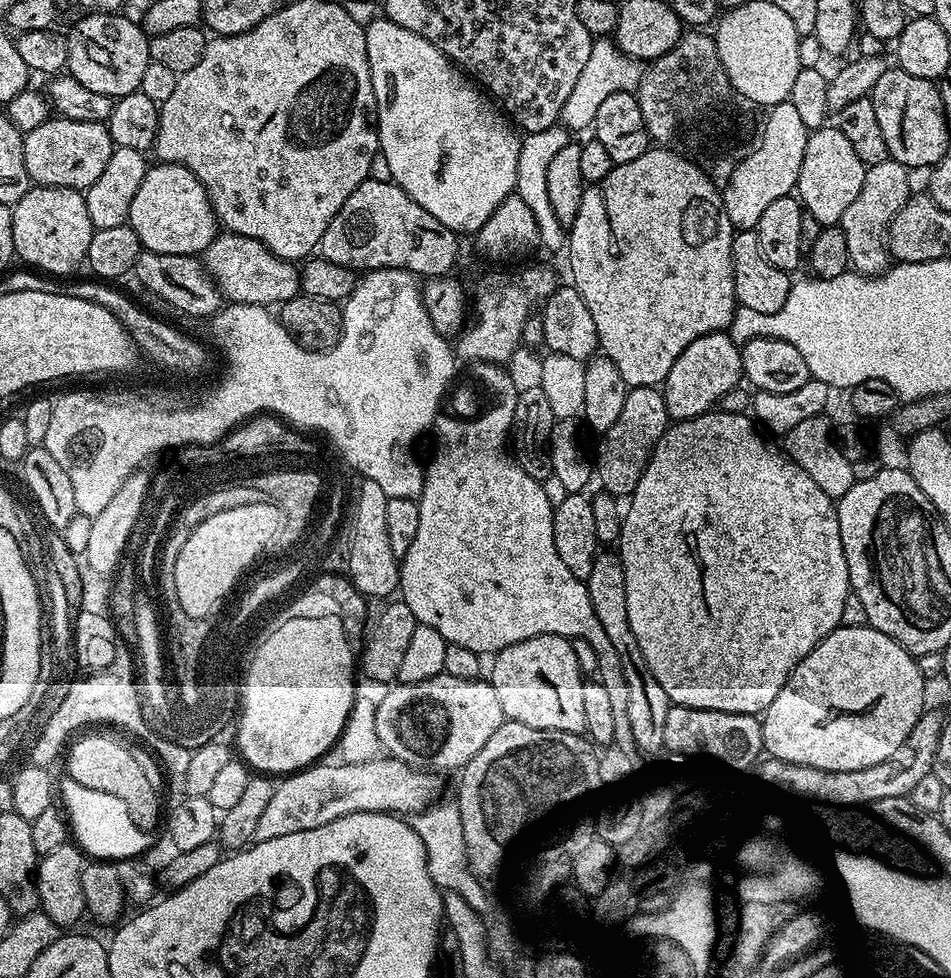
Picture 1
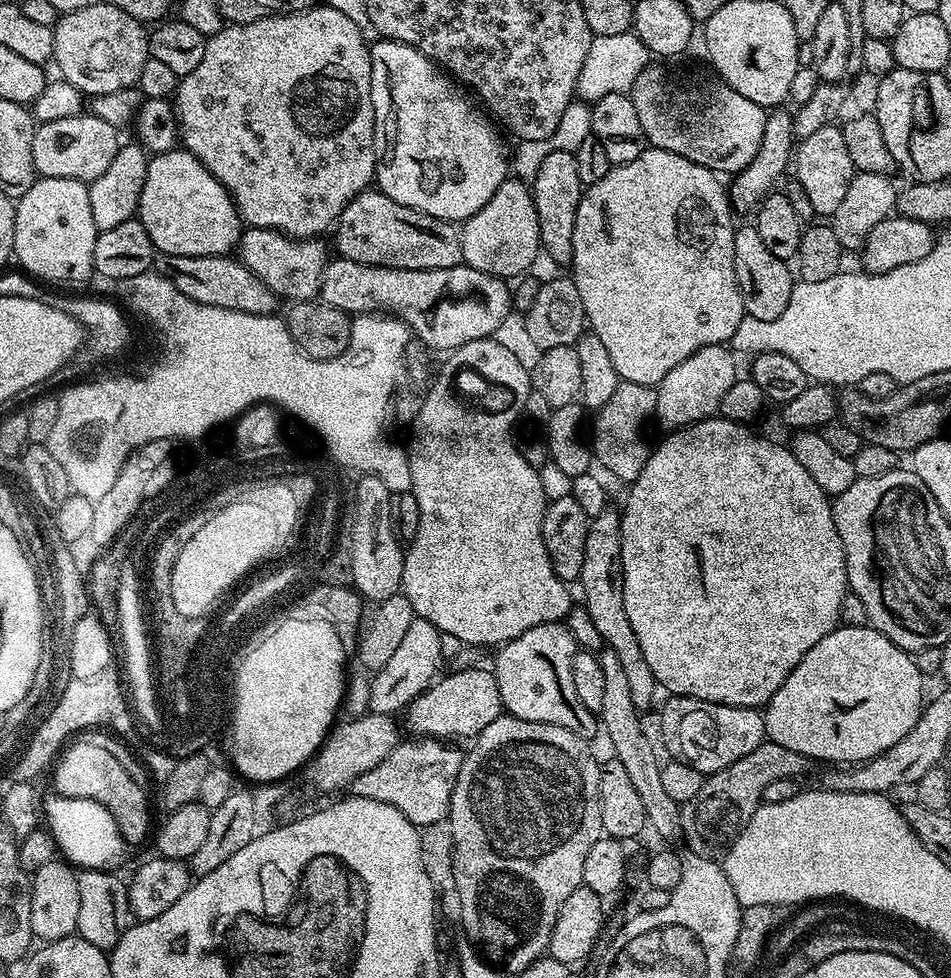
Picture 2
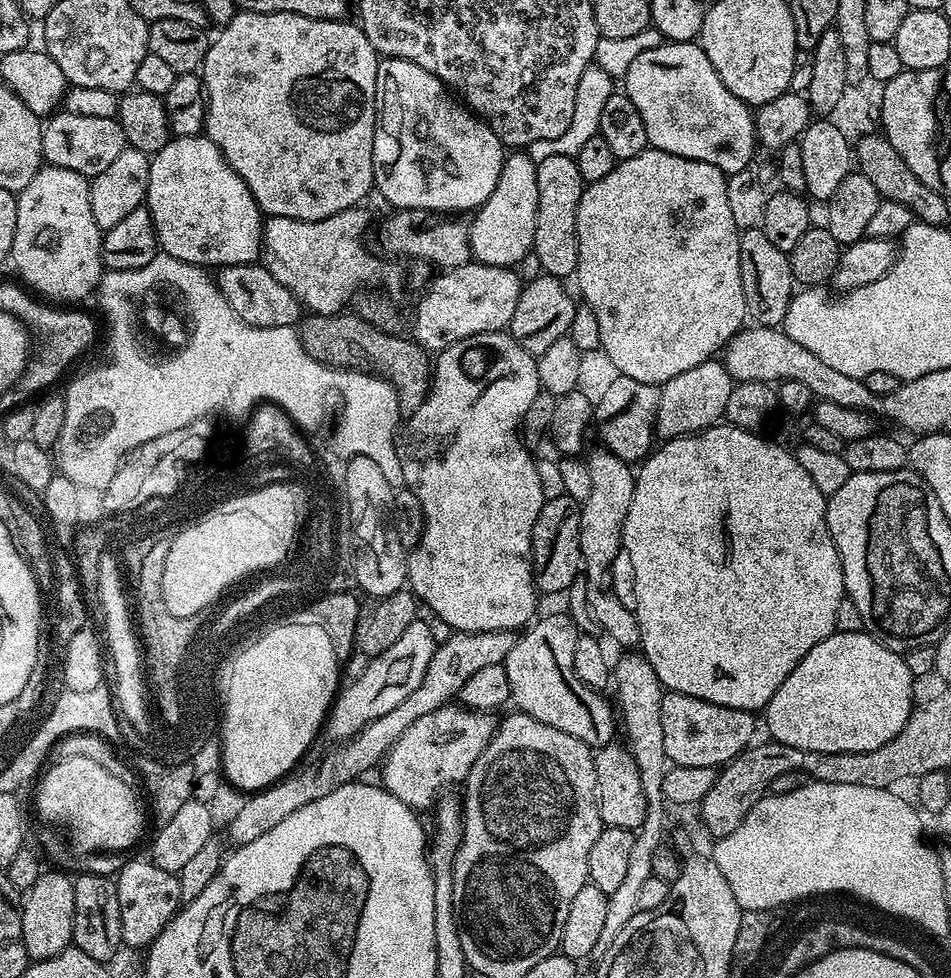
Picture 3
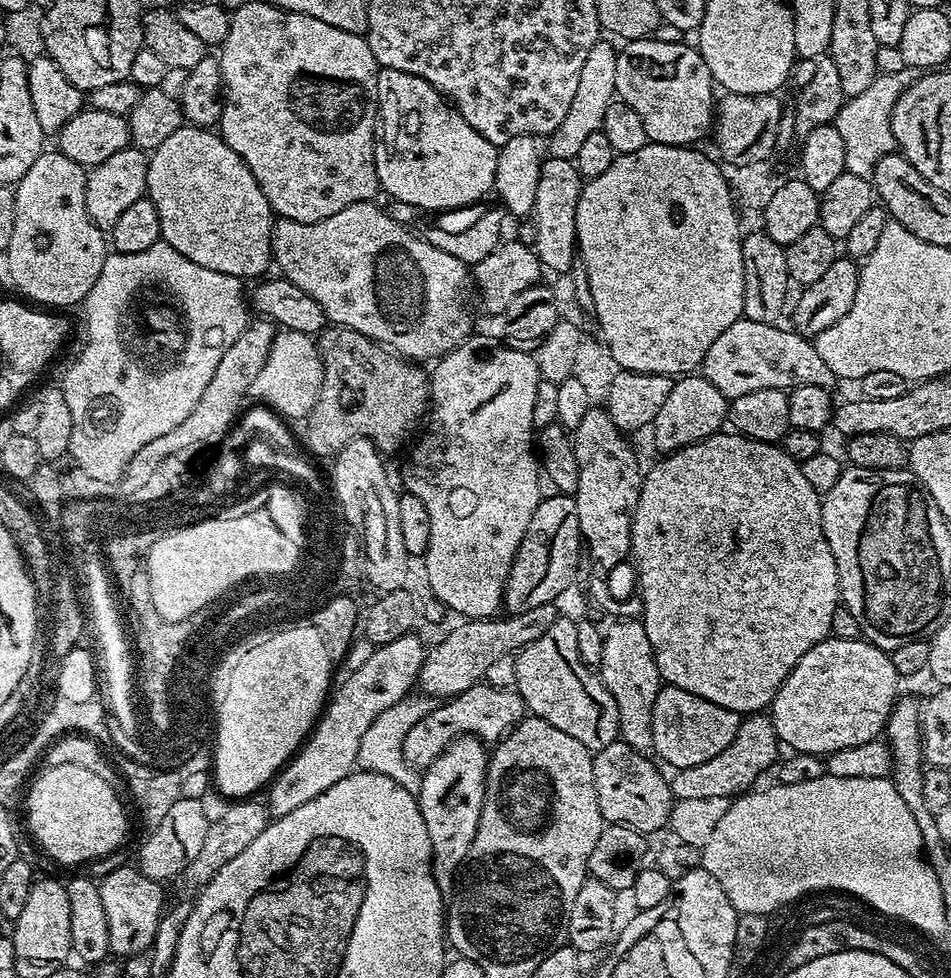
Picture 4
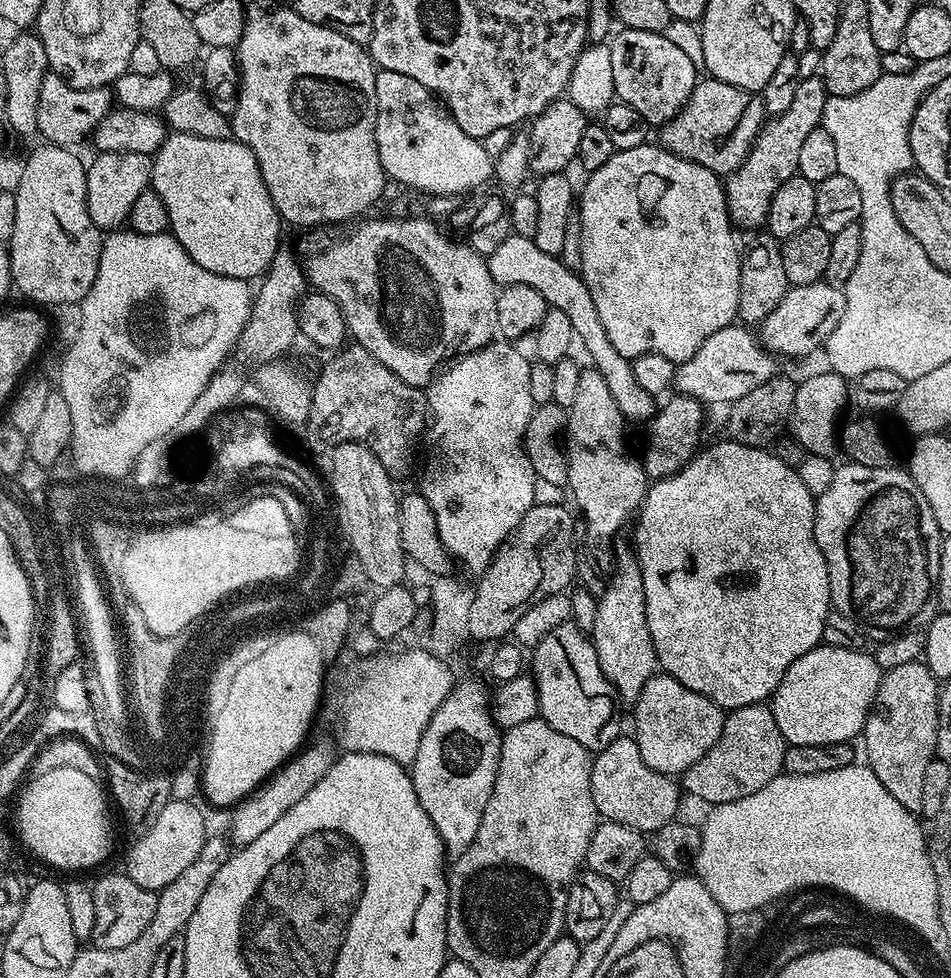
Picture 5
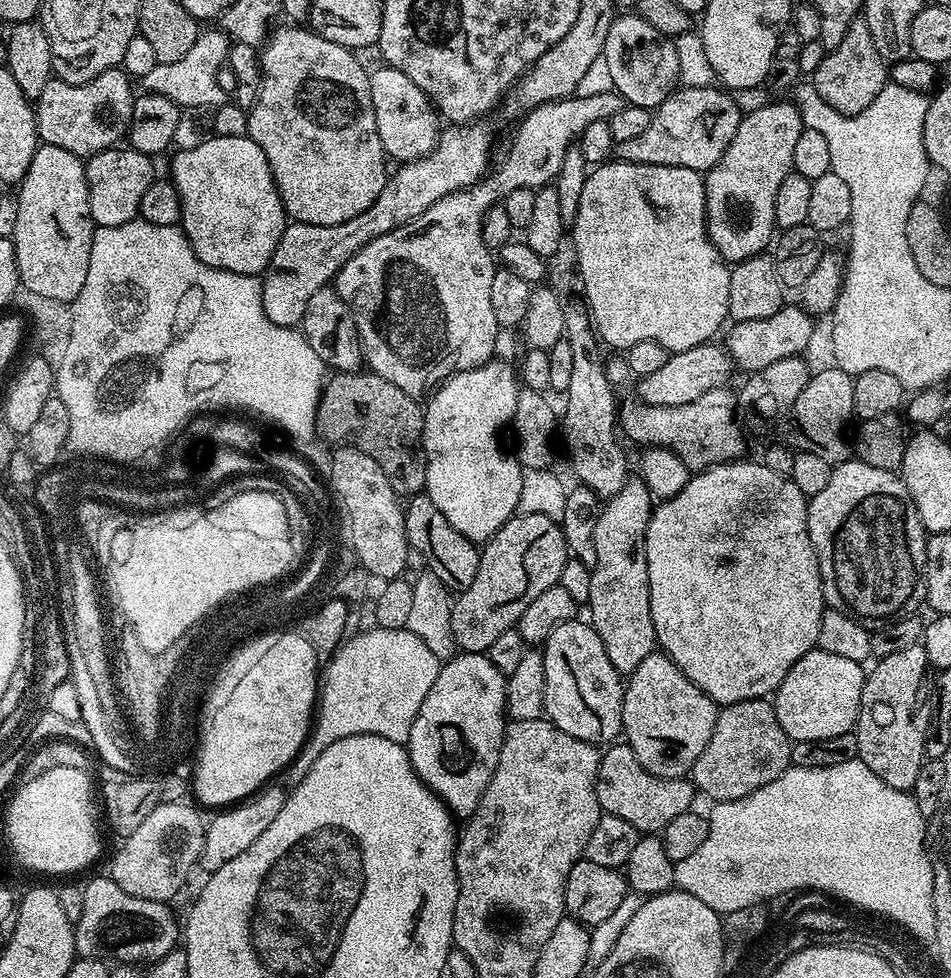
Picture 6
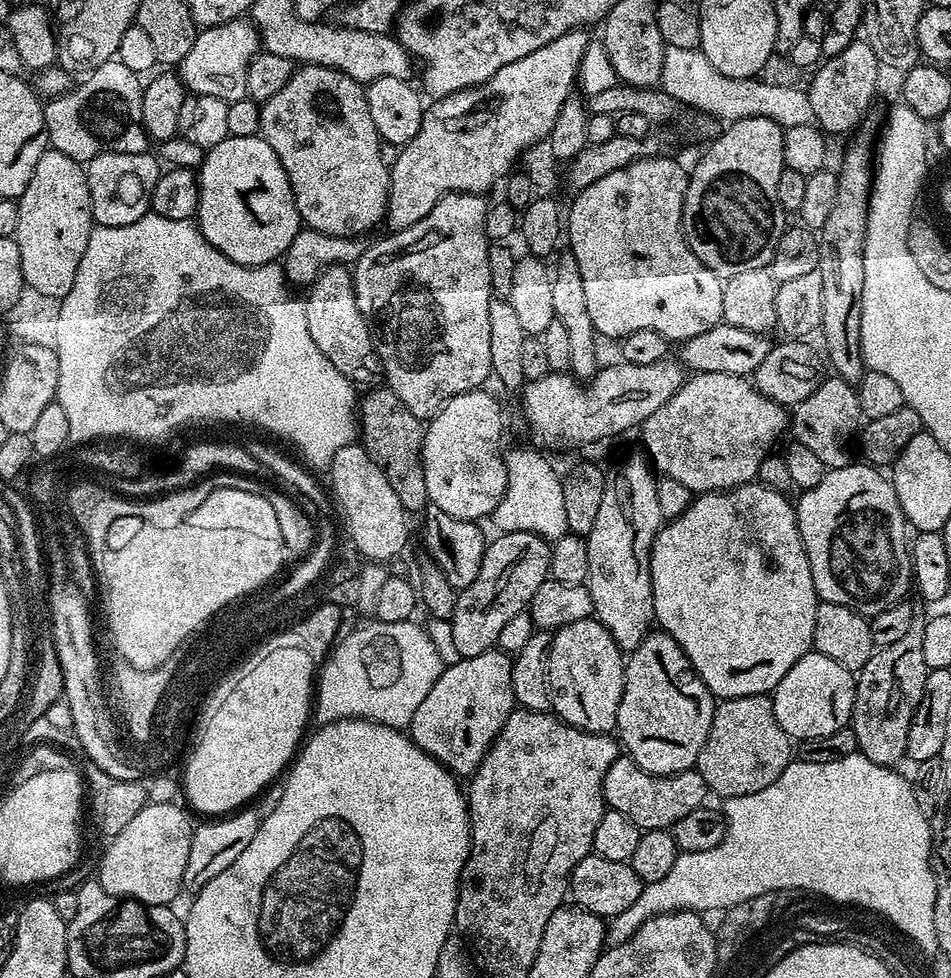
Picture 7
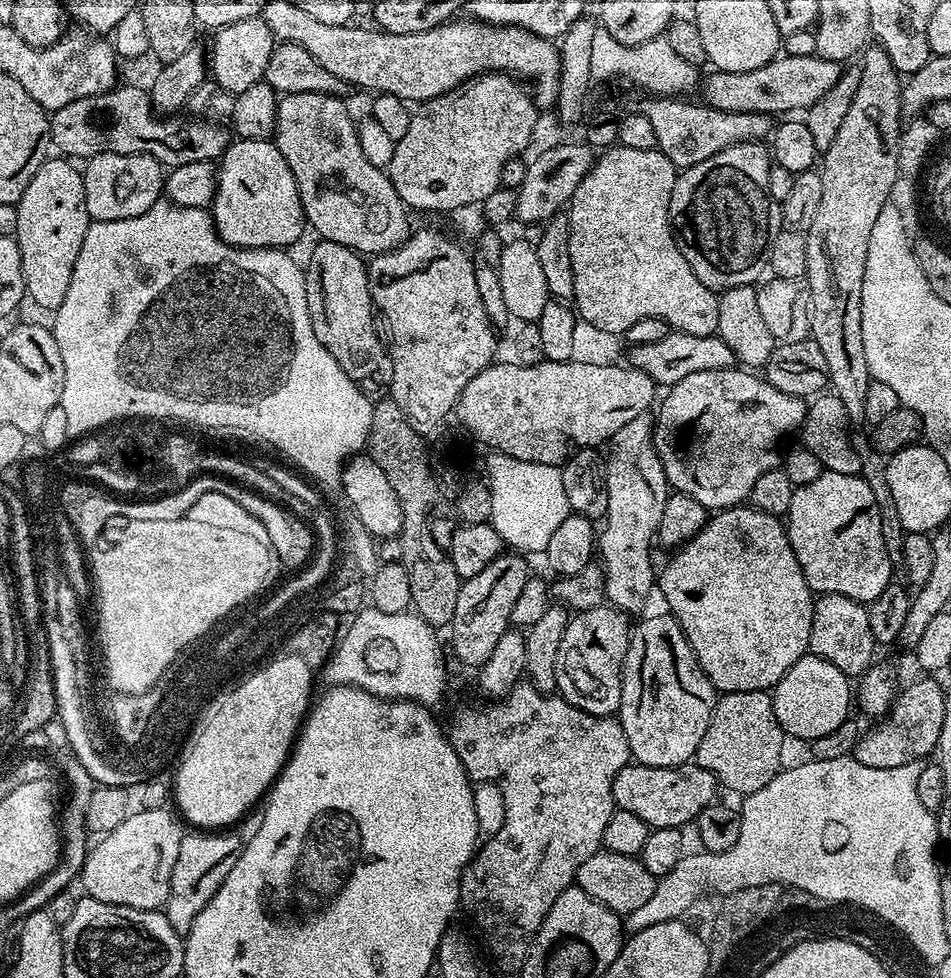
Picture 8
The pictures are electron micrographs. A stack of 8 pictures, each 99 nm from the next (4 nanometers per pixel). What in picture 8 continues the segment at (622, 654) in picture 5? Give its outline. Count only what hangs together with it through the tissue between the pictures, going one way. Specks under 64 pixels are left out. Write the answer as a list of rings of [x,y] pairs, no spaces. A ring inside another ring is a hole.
[[[645,414],[645,415],[639,416],[638,418],[633,418],[631,422],[626,422],[626,426],[622,426],[622,430],[618,430],[617,432],[614,433],[614,435],[612,435],[611,440],[609,440],[606,445],[606,459],[605,459],[604,465],[606,466],[606,494],[608,495],[608,513],[606,513],[602,517],[602,527],[599,529],[599,532],[598,532],[598,560],[604,570],[604,595],[606,597],[607,603],[611,605],[611,607],[619,608],[620,611],[625,614],[633,614],[632,612],[640,612],[643,610],[644,603],[646,603],[648,600],[648,595],[650,595],[651,592],[654,592],[654,572],[652,576],[652,544],[654,548],[654,541],[656,540],[656,531],[658,530],[658,526],[662,522],[662,510],[666,506],[666,502],[668,501],[668,498],[670,495],[670,485],[668,483],[668,479],[666,478],[666,470],[662,466],[662,462],[660,461],[660,455],[658,455],[658,453],[656,452],[656,442],[654,439],[654,420],[651,415]]]

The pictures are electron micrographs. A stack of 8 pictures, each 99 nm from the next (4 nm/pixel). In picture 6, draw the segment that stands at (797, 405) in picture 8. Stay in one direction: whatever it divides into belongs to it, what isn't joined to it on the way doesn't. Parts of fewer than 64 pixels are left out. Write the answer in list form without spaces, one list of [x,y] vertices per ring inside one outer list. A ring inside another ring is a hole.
[[[727,387],[715,388],[694,402],[663,408],[657,404],[646,404],[633,398],[619,405],[618,428],[639,446],[669,448],[693,473],[703,472],[715,464],[727,464],[745,455],[744,436],[738,423],[738,400],[728,393]]]

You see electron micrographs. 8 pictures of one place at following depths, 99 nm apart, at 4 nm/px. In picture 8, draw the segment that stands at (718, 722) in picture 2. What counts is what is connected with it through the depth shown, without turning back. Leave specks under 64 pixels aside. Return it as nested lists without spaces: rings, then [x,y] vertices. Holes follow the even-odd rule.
[[[670,614],[663,615],[652,616],[642,621],[637,628],[635,625],[631,629],[628,653],[624,659],[624,674],[620,678],[618,719],[635,763],[673,768],[687,764],[695,757],[698,742],[702,742],[706,726],[710,726],[710,714],[716,705],[718,693],[702,670],[690,642],[686,642],[686,634],[682,634],[676,619]]]

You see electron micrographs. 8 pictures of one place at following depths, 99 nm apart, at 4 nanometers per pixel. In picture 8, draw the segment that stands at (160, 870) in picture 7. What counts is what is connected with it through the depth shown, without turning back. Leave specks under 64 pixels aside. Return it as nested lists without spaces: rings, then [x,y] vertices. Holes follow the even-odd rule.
[[[168,808],[134,813],[122,822],[122,826],[99,837],[89,847],[84,868],[80,871],[79,883],[84,884],[83,891],[98,898],[98,902],[151,912],[163,909],[170,894],[170,878],[174,874],[182,835],[181,821],[170,813]]]

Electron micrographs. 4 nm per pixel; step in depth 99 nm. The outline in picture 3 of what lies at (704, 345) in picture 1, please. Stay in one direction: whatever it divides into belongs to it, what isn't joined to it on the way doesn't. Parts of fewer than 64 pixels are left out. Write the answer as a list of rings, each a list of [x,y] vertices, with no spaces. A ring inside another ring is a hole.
[[[716,358],[694,366],[694,370],[685,370],[683,374],[678,374],[678,378],[667,380],[660,388],[655,435],[661,441],[677,440],[679,436],[693,436],[696,432],[705,432],[713,424],[721,423],[733,383],[732,375]]]

